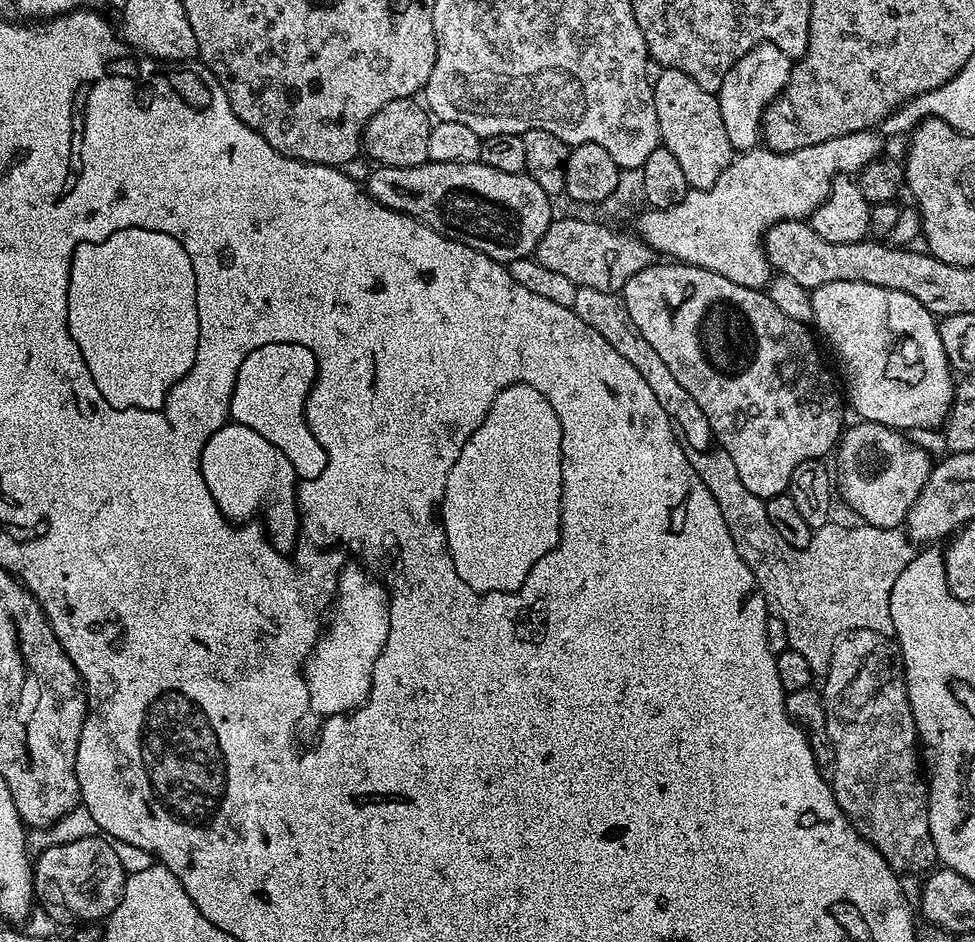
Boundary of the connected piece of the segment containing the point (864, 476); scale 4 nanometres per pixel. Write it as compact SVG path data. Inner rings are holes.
M860 420L853 428L843 429L834 452L838 496L860 515L859 519L865 524L879 528L900 528L907 521L908 512L930 478L934 460L922 449L911 448L904 441L904 436L903 431L869 420Z

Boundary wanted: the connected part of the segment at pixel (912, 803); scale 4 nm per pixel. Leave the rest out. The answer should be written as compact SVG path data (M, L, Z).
M859 628L840 637L831 658L828 671L822 676L822 701L826 739L832 743L830 783L834 798L848 821L884 855L897 874L927 873L937 863L937 858L930 834L928 786L922 775L922 752L918 747L916 723L908 701L899 645L880 632Z

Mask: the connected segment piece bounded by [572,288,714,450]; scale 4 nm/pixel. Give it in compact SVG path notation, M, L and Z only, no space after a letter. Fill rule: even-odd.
M577 288L572 311L576 313L578 318L582 318L582 322L586 322L586 326L590 326L603 334L612 343L614 350L618 350L618 354L622 354L636 367L638 374L642 374L642 378L646 378L646 382L654 390L658 402L664 406L669 414L676 418L681 416L681 420L678 420L678 428L683 435L684 432L688 435L689 441L687 440L687 443L691 447L705 450L713 447L714 437L706 414L702 414L698 402L694 402L690 398L690 394L686 394L683 386L672 378L670 370L666 370L662 358L658 358L658 354L654 354L650 342L643 340L640 333L633 328L630 314L626 310L623 299L617 293L603 292L593 288Z

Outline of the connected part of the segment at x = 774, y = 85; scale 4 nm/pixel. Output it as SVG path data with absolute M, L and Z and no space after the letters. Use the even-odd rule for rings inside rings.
M759 44L754 46L754 50L742 54L742 58L734 62L726 78L722 78L722 86L718 93L722 126L726 126L726 134L737 153L747 152L761 143L760 123L764 121L764 112L786 86L793 63L793 57L782 54L778 46Z

